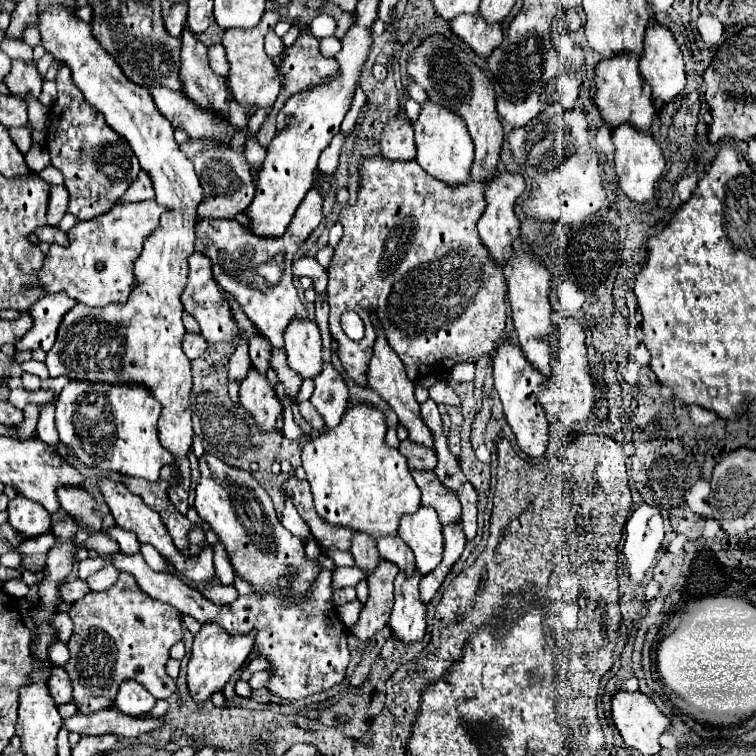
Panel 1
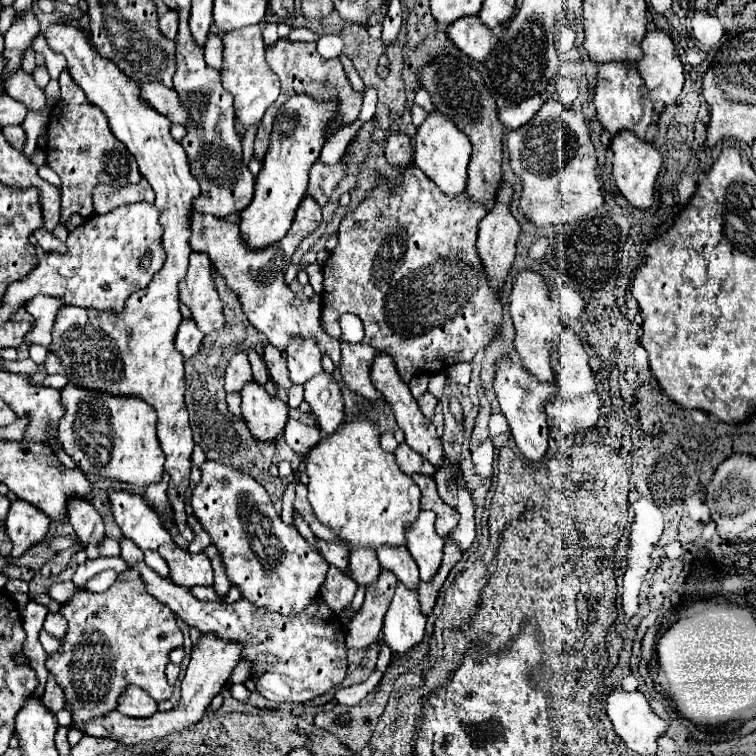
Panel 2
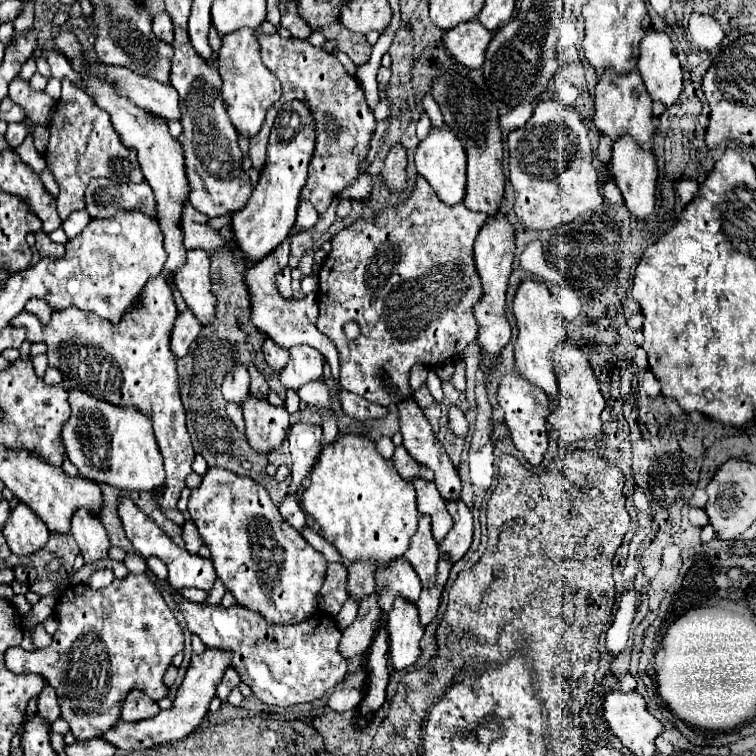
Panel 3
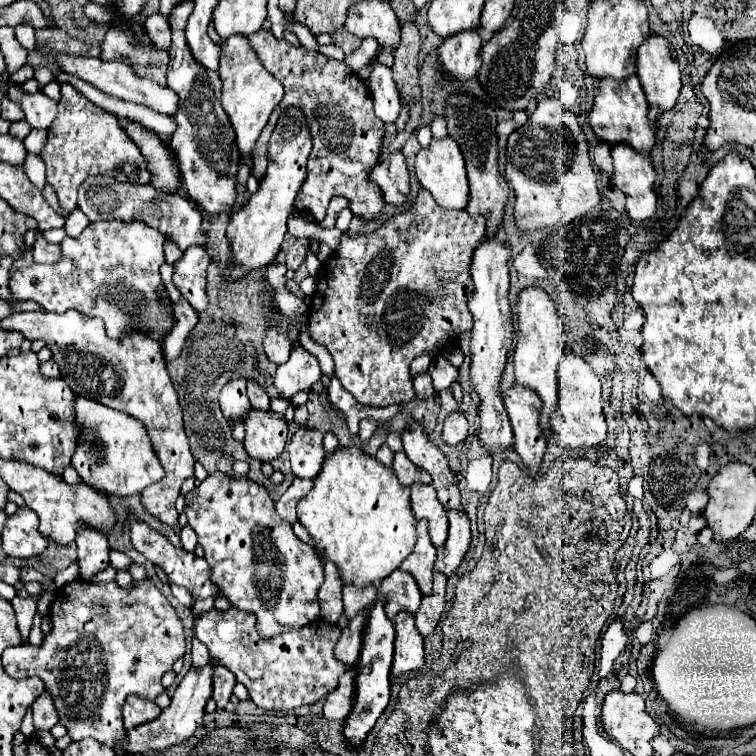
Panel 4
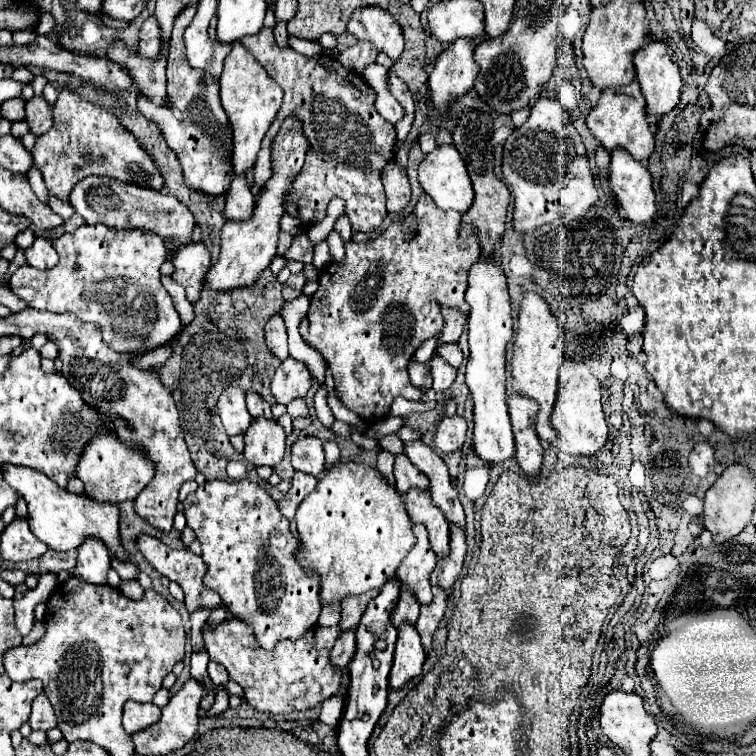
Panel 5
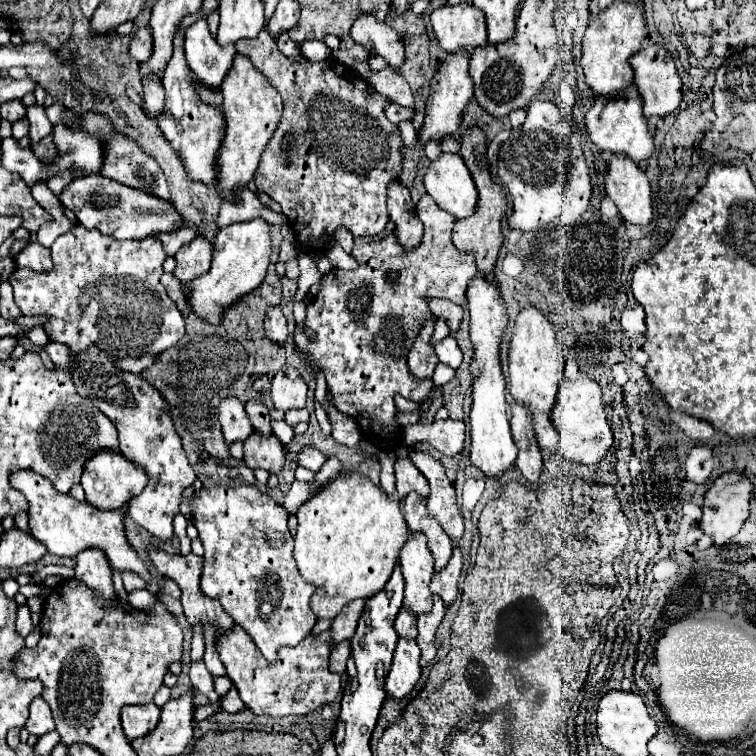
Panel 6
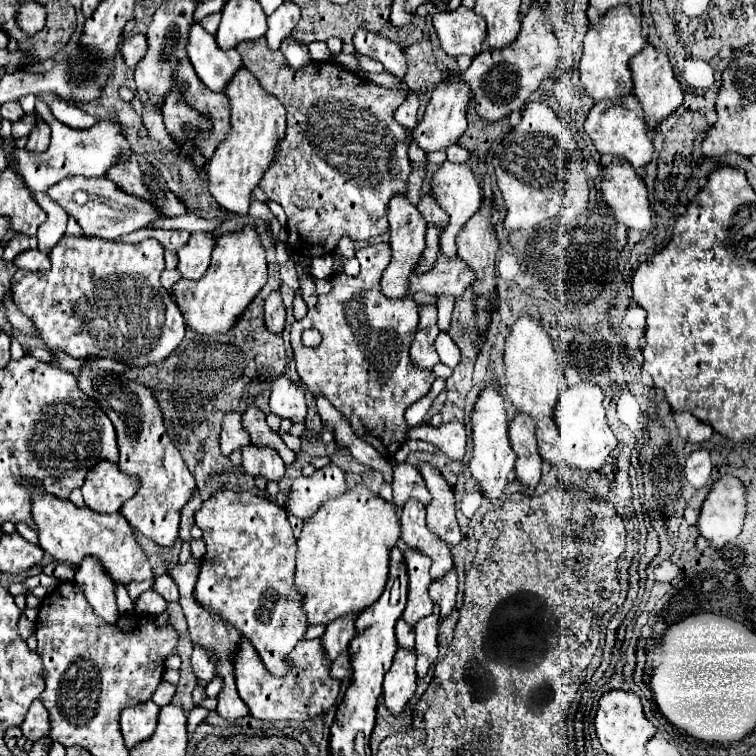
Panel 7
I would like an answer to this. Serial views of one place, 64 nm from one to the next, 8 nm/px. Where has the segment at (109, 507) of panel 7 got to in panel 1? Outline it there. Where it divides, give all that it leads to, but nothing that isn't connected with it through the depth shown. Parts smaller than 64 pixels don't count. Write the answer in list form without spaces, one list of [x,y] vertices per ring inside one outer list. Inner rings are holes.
[[[68,382],[56,400],[56,428],[62,444],[84,464],[104,472],[118,472],[132,478],[144,478],[150,482],[158,480],[160,468],[172,462],[172,456],[162,448],[158,440],[158,416],[160,404],[152,398],[148,388],[124,386],[124,384],[88,384],[88,382]]]

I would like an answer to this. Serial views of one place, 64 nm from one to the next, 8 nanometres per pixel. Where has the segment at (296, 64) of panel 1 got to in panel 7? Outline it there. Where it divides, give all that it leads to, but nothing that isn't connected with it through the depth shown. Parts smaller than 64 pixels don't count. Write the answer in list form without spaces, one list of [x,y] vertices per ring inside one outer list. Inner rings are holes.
[[[266,38],[242,42],[236,50],[242,54],[244,66],[254,74],[260,86],[276,96],[288,112],[288,130],[282,142],[282,152],[260,182],[260,188],[268,198],[278,202],[288,216],[288,246],[302,258],[316,258],[334,254],[342,236],[356,242],[386,234],[388,202],[392,196],[406,196],[408,176],[412,172],[408,160],[410,136],[406,134],[406,128],[394,120],[394,112],[406,100],[410,88],[402,82],[392,88],[378,86],[336,62],[314,62],[294,72],[280,52],[266,46]]]

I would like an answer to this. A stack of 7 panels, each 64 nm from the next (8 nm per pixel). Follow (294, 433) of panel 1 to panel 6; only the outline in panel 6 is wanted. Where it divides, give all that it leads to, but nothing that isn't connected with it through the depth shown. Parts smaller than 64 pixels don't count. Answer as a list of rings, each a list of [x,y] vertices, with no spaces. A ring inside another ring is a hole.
[[[304,448],[304,450],[300,452],[300,466],[310,468],[312,472],[318,472],[324,462],[326,462],[324,454],[318,452],[316,448]]]

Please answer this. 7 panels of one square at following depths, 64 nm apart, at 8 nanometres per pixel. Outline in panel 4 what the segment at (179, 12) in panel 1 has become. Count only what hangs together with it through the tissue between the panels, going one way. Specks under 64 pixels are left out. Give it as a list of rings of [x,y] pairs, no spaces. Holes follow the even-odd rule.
[[[152,14],[146,18],[144,32],[152,40],[152,48],[170,48],[170,26],[160,14]]]

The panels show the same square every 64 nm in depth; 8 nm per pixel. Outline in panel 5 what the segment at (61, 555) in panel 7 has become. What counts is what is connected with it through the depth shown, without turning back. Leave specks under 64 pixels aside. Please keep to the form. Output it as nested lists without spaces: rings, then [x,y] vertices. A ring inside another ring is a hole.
[[[4,466],[4,478],[6,482],[26,500],[28,504],[28,516],[30,516],[30,530],[38,540],[48,544],[48,548],[56,552],[68,552],[78,548],[86,538],[98,538],[106,544],[106,548],[118,558],[120,562],[128,562],[130,554],[120,542],[118,532],[118,506],[114,504],[100,504],[88,496],[76,496],[70,494],[66,488],[60,488],[56,482],[52,482],[48,476],[40,474],[38,470],[26,468],[26,466]]]

